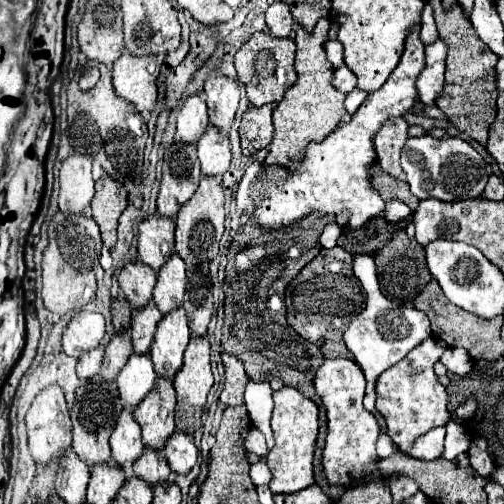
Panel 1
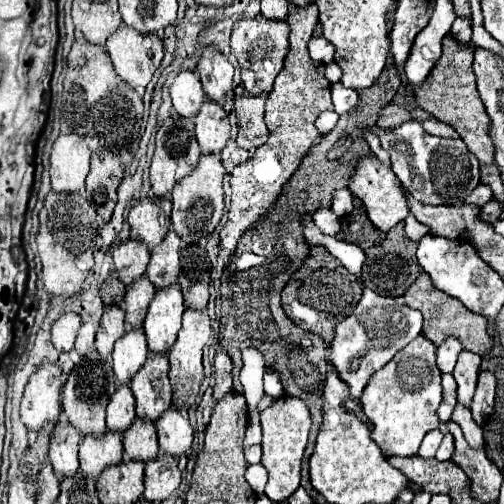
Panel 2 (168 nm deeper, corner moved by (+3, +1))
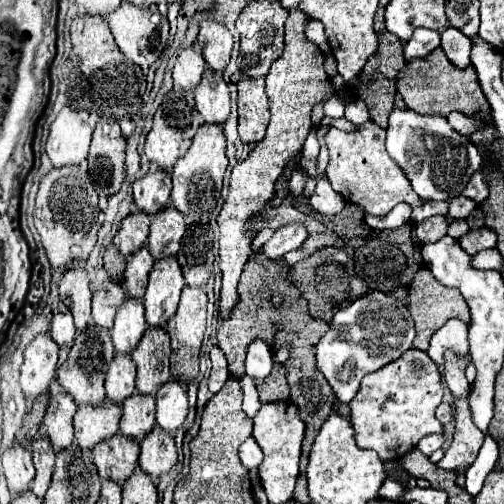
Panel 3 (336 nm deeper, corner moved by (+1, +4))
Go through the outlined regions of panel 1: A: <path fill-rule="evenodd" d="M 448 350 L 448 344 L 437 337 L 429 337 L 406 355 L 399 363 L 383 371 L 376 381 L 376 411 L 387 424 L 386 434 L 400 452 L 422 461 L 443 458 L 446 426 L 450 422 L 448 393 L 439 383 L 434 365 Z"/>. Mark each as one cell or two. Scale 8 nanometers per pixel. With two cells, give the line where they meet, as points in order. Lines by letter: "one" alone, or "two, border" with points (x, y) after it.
A: two, border (445, 426), (434, 426), (423, 433), (412, 444), (408, 454)

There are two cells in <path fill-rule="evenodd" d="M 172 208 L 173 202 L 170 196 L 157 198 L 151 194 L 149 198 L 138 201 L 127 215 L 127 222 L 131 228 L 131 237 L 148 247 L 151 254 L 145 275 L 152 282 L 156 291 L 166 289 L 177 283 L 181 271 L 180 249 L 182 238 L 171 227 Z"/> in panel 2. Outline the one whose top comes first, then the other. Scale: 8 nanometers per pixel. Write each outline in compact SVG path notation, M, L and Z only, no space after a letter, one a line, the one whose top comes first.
M153 194L149 198L138 201L127 215L131 237L138 240L149 250L161 244L171 227L171 197L157 198Z
M171 229L161 244L149 250L151 258L145 275L152 282L156 291L173 286L178 281L181 271L181 239Z

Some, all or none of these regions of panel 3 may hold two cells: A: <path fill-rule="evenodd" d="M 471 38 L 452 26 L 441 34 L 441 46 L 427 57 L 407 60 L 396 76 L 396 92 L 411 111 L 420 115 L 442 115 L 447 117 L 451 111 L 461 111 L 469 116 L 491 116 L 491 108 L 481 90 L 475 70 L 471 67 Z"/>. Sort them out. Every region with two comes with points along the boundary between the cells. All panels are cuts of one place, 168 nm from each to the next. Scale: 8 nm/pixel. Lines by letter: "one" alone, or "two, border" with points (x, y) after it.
A: two, border (441, 45), (445, 56), (454, 66), (470, 67)

